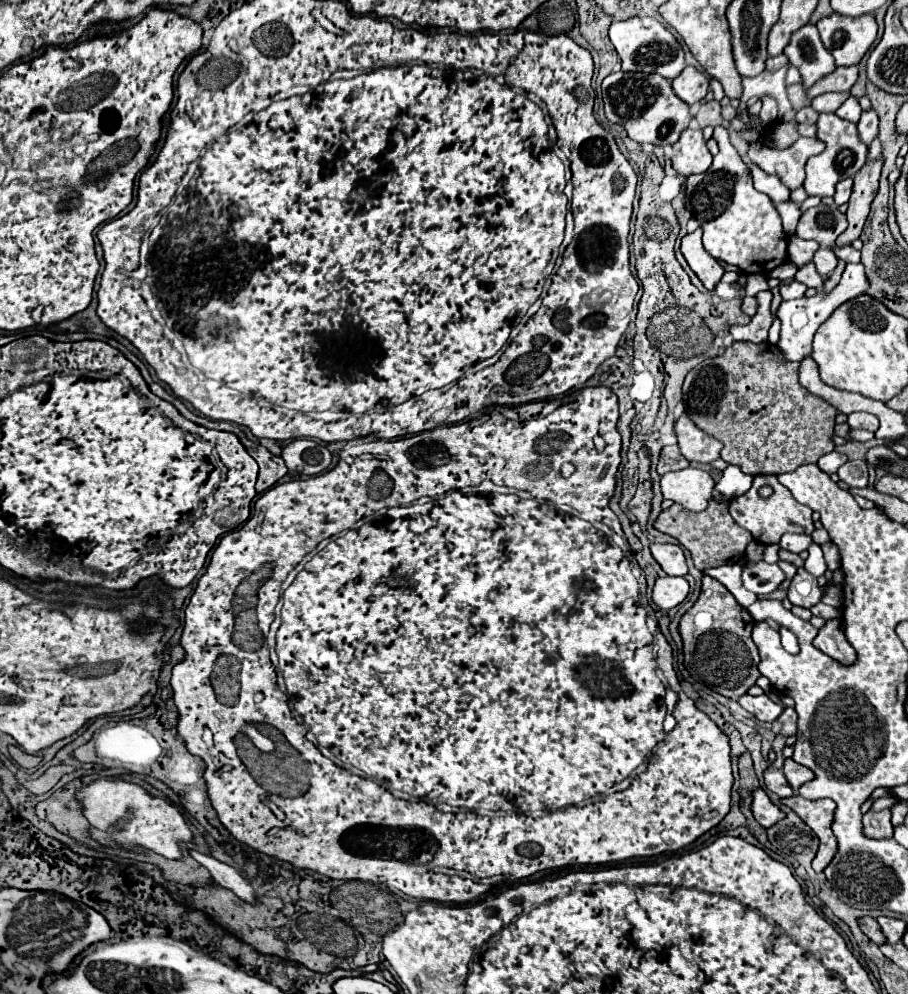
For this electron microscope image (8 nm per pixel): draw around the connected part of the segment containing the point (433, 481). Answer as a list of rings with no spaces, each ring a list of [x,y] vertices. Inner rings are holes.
[[[596,386],[596,388],[584,388],[584,390],[578,390],[578,392],[572,392],[572,394],[570,394],[570,396],[568,396],[568,398],[562,398],[562,400],[542,400],[542,402],[532,402],[532,404],[522,404],[522,406],[516,406],[516,408],[508,408],[508,406],[498,406],[498,408],[492,408],[492,412],[490,412],[490,414],[484,414],[484,416],[482,416],[482,418],[480,418],[480,422],[462,422],[462,424],[452,424],[452,426],[438,426],[438,428],[434,428],[434,430],[428,430],[428,432],[420,432],[420,434],[416,434],[416,436],[410,436],[410,438],[400,438],[400,440],[390,440],[390,442],[389,442],[389,441],[385,441],[385,440],[376,440],[376,441],[373,441],[373,442],[366,442],[366,443],[363,443],[363,442],[362,442],[362,443],[358,443],[358,444],[355,444],[355,445],[352,445],[352,446],[349,446],[349,447],[346,447],[346,448],[344,448],[344,449],[343,449],[343,450],[342,450],[342,451],[341,451],[341,453],[340,453],[340,455],[339,455],[339,457],[340,457],[340,462],[338,462],[338,464],[336,464],[336,466],[334,466],[334,468],[332,468],[332,470],[328,470],[328,472],[324,472],[324,474],[318,474],[318,476],[310,476],[310,478],[308,478],[308,477],[307,477],[307,476],[305,476],[305,475],[302,475],[302,474],[298,474],[298,473],[291,473],[291,480],[292,480],[292,482],[288,482],[288,481],[290,481],[290,474],[289,474],[289,473],[288,473],[288,474],[287,474],[287,475],[285,475],[285,476],[284,476],[284,477],[283,477],[283,478],[281,478],[281,479],[280,479],[280,480],[279,480],[279,481],[278,481],[278,482],[277,482],[277,483],[278,483],[278,484],[276,484],[276,486],[272,486],[272,488],[270,488],[270,490],[266,490],[266,492],[264,492],[264,494],[262,494],[262,496],[261,496],[261,494],[257,494],[257,496],[256,496],[256,497],[255,497],[255,498],[254,498],[254,499],[253,499],[253,501],[252,501],[252,503],[251,503],[251,513],[252,513],[252,515],[253,515],[253,513],[254,513],[254,516],[252,516],[252,520],[248,520],[248,522],[246,522],[246,524],[244,524],[244,526],[240,526],[240,528],[236,528],[236,530],[232,530],[232,532],[228,532],[228,534],[226,534],[226,536],[224,536],[224,538],[222,538],[222,540],[220,540],[220,544],[218,544],[218,546],[216,546],[216,548],[214,548],[214,552],[212,552],[212,558],[210,558],[210,564],[208,564],[208,568],[206,568],[206,574],[204,574],[204,576],[202,576],[202,578],[200,578],[200,580],[198,580],[198,586],[196,586],[196,590],[194,590],[194,594],[192,594],[192,598],[190,598],[190,606],[192,606],[192,608],[186,608],[186,626],[184,626],[184,632],[182,632],[182,648],[184,648],[184,650],[186,650],[186,652],[192,652],[192,656],[186,656],[186,660],[184,660],[184,662],[180,662],[180,664],[176,664],[176,666],[174,666],[174,670],[172,670],[172,688],[174,688],[174,702],[176,702],[176,708],[178,708],[178,710],[180,710],[180,720],[178,720],[178,728],[180,728],[180,730],[178,730],[178,734],[180,734],[180,736],[184,736],[184,742],[186,742],[186,746],[188,746],[188,750],[190,750],[190,752],[192,752],[192,754],[194,754],[194,756],[200,756],[200,758],[201,758],[201,759],[202,759],[202,760],[204,760],[204,763],[205,763],[205,764],[206,764],[206,772],[204,772],[204,778],[206,778],[206,782],[208,782],[208,794],[210,794],[210,800],[212,800],[212,806],[214,806],[214,810],[216,810],[216,812],[218,812],[218,818],[220,818],[220,822],[222,822],[222,824],[224,824],[224,826],[226,826],[226,828],[228,828],[228,832],[230,832],[230,834],[232,834],[232,836],[234,836],[234,838],[236,838],[236,840],[240,840],[240,842],[244,842],[244,844],[248,844],[248,846],[250,846],[250,848],[254,848],[254,850],[258,850],[258,852],[264,852],[264,854],[268,854],[268,856],[272,856],[272,858],[278,858],[278,860],[284,860],[284,862],[290,862],[290,864],[292,864],[292,866],[296,866],[296,868],[306,868],[306,870],[312,870],[312,872],[318,872],[318,874],[324,874],[324,876],[328,876],[328,878],[334,878],[334,880],[362,880],[362,882],[372,882],[372,884],[380,884],[380,882],[384,882],[384,880],[386,880],[386,886],[388,886],[388,888],[396,888],[396,890],[400,890],[400,892],[404,892],[404,894],[406,894],[406,896],[410,896],[410,898],[418,898],[418,900],[434,900],[434,902],[456,902],[456,904],[466,904],[466,902],[470,902],[470,900],[474,900],[474,898],[476,898],[476,896],[480,896],[480,882],[478,882],[478,880],[482,880],[482,878],[484,878],[484,876],[496,876],[496,874],[510,874],[510,876],[512,876],[512,878],[528,878],[528,876],[532,876],[532,874],[536,874],[536,872],[542,872],[542,870],[550,870],[550,868],[562,868],[562,866],[574,866],[574,865],[592,865],[592,866],[596,866],[596,865],[603,865],[603,864],[607,864],[607,863],[612,863],[612,862],[614,862],[614,863],[616,863],[616,862],[617,862],[617,863],[621,863],[621,862],[623,862],[623,861],[625,861],[625,860],[628,860],[628,858],[636,858],[636,856],[656,856],[656,854],[662,854],[662,852],[676,852],[676,850],[682,850],[682,848],[686,848],[686,846],[688,846],[688,844],[692,844],[692,842],[694,842],[694,840],[696,840],[696,838],[700,838],[700,836],[702,836],[702,834],[704,834],[704,832],[708,832],[708,830],[710,830],[710,828],[714,828],[714,826],[716,826],[716,824],[718,824],[718,822],[720,822],[720,820],[722,820],[722,818],[724,818],[724,816],[726,816],[726,814],[728,814],[728,812],[730,812],[730,790],[732,790],[732,764],[730,764],[730,740],[728,740],[728,736],[726,736],[726,734],[724,734],[724,732],[722,732],[722,730],[720,730],[720,728],[718,728],[718,726],[716,726],[716,724],[714,724],[714,722],[712,722],[712,720],[710,720],[710,718],[708,718],[708,716],[706,716],[706,714],[704,714],[704,712],[700,712],[700,710],[698,710],[698,708],[696,708],[696,706],[694,706],[694,702],[692,702],[692,700],[690,700],[690,698],[688,698],[688,696],[686,696],[686,694],[684,694],[684,692],[683,692],[683,691],[682,691],[682,690],[681,690],[681,689],[680,689],[680,685],[679,685],[679,686],[677,686],[677,688],[676,688],[676,689],[675,689],[675,691],[676,691],[676,692],[677,692],[677,693],[678,693],[678,694],[677,694],[677,693],[675,693],[675,692],[674,692],[674,691],[673,691],[673,690],[672,690],[672,689],[671,689],[671,688],[670,688],[670,686],[669,686],[669,684],[668,684],[668,683],[667,683],[667,681],[666,681],[666,680],[665,680],[665,679],[664,679],[664,678],[663,678],[663,677],[662,677],[662,676],[660,676],[660,677],[661,677],[661,680],[660,680],[660,678],[658,678],[658,674],[656,674],[656,660],[654,660],[654,654],[652,654],[652,634],[650,634],[650,632],[648,632],[648,626],[646,626],[646,614],[648,614],[648,612],[646,612],[646,610],[644,610],[644,608],[642,608],[642,606],[640,606],[640,602],[638,602],[638,582],[636,582],[636,578],[634,578],[634,576],[632,576],[632,572],[630,572],[630,562],[628,562],[628,558],[626,558],[626,556],[624,556],[624,552],[630,552],[630,546],[629,546],[629,543],[628,543],[628,541],[627,541],[627,539],[626,539],[626,536],[625,536],[625,534],[624,534],[624,532],[623,532],[623,530],[622,530],[622,528],[620,528],[620,520],[618,520],[618,516],[616,516],[616,514],[614,514],[614,512],[612,512],[612,510],[610,510],[610,506],[608,506],[608,502],[610,502],[610,498],[612,498],[612,494],[614,494],[614,488],[616,488],[616,470],[618,470],[618,466],[620,466],[620,444],[622,444],[622,442],[620,442],[620,434],[618,434],[618,430],[616,430],[616,420],[618,420],[618,398],[616,398],[616,394],[614,394],[614,392],[612,392],[612,390],[610,390],[610,388],[606,388],[606,386]],[[564,462],[572,462],[572,464],[574,464],[574,466],[576,466],[576,472],[574,472],[574,474],[572,474],[572,476],[570,476],[570,478],[564,478],[564,476],[562,476],[562,474],[560,474],[560,466],[562,466],[562,464],[564,464]],[[514,490],[524,490],[524,492],[528,492],[528,494],[530,494],[530,496],[532,496],[532,497],[531,497],[531,498],[529,498],[529,499],[522,499],[522,498],[520,498],[520,496],[516,496],[516,494],[515,494],[515,493],[514,493],[514,492],[513,492],[513,491],[514,491]],[[422,496],[432,496],[432,498],[434,498],[434,496],[442,496],[442,498],[436,498],[436,500],[430,500],[430,502],[426,502],[426,504],[410,504],[410,502],[416,502],[416,500],[418,500],[418,498],[422,498]],[[364,516],[370,516],[370,518],[368,518],[368,520],[366,520],[366,522],[364,522],[364,524],[362,524],[362,526],[360,526],[360,528],[352,528],[352,526],[354,526],[354,524],[356,524],[356,522],[358,522],[358,520],[362,520],[362,518],[364,518]],[[264,564],[272,564],[272,566],[274,566],[274,572],[272,572],[272,576],[270,576],[270,578],[268,578],[268,580],[266,580],[266,582],[264,582],[264,586],[262,586],[262,588],[260,588],[260,592],[258,592],[258,606],[256,606],[256,614],[258,614],[258,630],[240,630],[240,628],[236,628],[236,626],[234,626],[234,612],[232,612],[232,598],[234,598],[234,592],[236,592],[236,588],[238,588],[238,584],[240,584],[240,582],[242,582],[242,580],[244,580],[244,578],[248,578],[248,576],[250,576],[250,574],[252,574],[252,572],[254,572],[254,570],[256,570],[256,568],[260,568],[260,566],[264,566]],[[275,645],[276,645],[276,654],[278,654],[278,658],[280,658],[280,662],[278,662],[278,674],[282,674],[282,676],[284,676],[284,682],[286,682],[286,690],[288,690],[288,696],[290,696],[290,700],[292,700],[292,702],[294,702],[294,708],[296,708],[296,711],[295,711],[295,710],[294,710],[294,709],[292,709],[292,710],[290,710],[290,704],[288,704],[288,696],[286,696],[286,694],[284,694],[284,692],[286,692],[286,690],[280,690],[280,688],[278,688],[278,680],[276,680],[276,678],[278,678],[278,674],[276,674],[276,668],[274,668],[274,664],[272,664],[272,662],[270,662],[270,650],[268,650],[268,647],[269,647],[269,648],[271,648],[271,649],[272,649],[272,648],[274,648],[274,647],[275,647]],[[220,654],[232,654],[232,656],[236,656],[236,658],[237,658],[237,659],[238,659],[238,660],[239,660],[239,661],[240,661],[240,664],[242,664],[242,672],[240,672],[240,675],[239,675],[239,680],[240,680],[240,684],[242,684],[242,692],[240,692],[240,700],[238,700],[238,704],[236,704],[236,706],[224,706],[224,704],[220,704],[220,702],[218,702],[218,700],[216,700],[216,694],[214,694],[214,688],[212,688],[212,682],[210,682],[210,674],[212,674],[212,666],[214,666],[214,662],[216,662],[216,660],[218,660],[218,656],[220,656]],[[205,728],[208,728],[208,730],[210,730],[210,732],[212,732],[212,734],[214,734],[214,748],[212,748],[212,747],[208,747],[208,746],[207,746],[207,745],[206,745],[206,744],[204,744],[204,742],[202,742],[202,735],[203,735],[203,732],[204,732],[204,729],[205,729]],[[272,728],[274,728],[274,730],[278,730],[278,732],[280,732],[280,734],[282,734],[282,736],[284,736],[284,738],[286,738],[286,740],[288,740],[288,744],[290,744],[290,746],[294,746],[294,748],[296,748],[296,750],[298,750],[298,752],[300,752],[300,756],[302,756],[302,758],[304,758],[304,760],[306,760],[306,758],[308,758],[308,766],[310,766],[310,788],[308,788],[308,792],[306,792],[306,794],[302,794],[302,796],[298,796],[298,798],[292,798],[292,800],[288,800],[288,798],[282,798],[282,796],[274,796],[274,794],[272,794],[272,800],[270,800],[270,794],[268,794],[268,792],[266,792],[266,790],[264,790],[264,788],[262,788],[262,786],[260,786],[260,784],[256,784],[256,782],[254,782],[254,778],[252,778],[252,776],[251,776],[251,775],[250,775],[250,773],[249,773],[249,772],[248,772],[248,770],[247,770],[247,768],[246,768],[246,766],[244,766],[244,764],[242,764],[242,762],[241,762],[241,758],[238,758],[238,754],[237,754],[237,753],[236,753],[236,750],[237,750],[237,749],[236,749],[236,747],[235,747],[235,744],[234,744],[234,736],[236,736],[236,734],[246,734],[246,736],[248,736],[248,738],[250,738],[250,740],[252,740],[252,742],[254,742],[254,746],[256,746],[256,748],[258,748],[258,750],[262,750],[262,752],[272,752],[272,750],[274,750],[274,748],[276,748],[276,744],[274,744],[274,740],[272,740],[272,736],[270,736],[270,730],[272,730]],[[306,730],[310,730],[310,732],[314,732],[314,734],[316,734],[316,738],[318,738],[318,742],[320,742],[320,744],[322,744],[322,746],[328,746],[328,748],[330,748],[330,750],[332,750],[332,752],[334,752],[334,754],[336,754],[336,756],[338,756],[338,758],[340,758],[340,760],[342,760],[342,764],[341,764],[341,765],[338,765],[338,766],[336,766],[336,765],[337,765],[337,764],[334,764],[334,762],[332,762],[332,760],[328,760],[328,758],[326,758],[326,756],[322,756],[322,754],[320,754],[320,750],[318,750],[318,748],[316,748],[316,746],[314,746],[314,744],[312,744],[312,742],[308,742],[308,740],[306,740],[306,738],[304,738],[304,736],[306,736]],[[660,740],[664,740],[664,746],[660,746],[660,748],[658,748],[658,750],[656,750],[656,752],[654,752],[654,754],[652,754],[652,748],[654,748],[654,746],[656,746],[656,744],[658,744],[658,742],[660,742]],[[223,765],[231,765],[231,766],[232,766],[232,770],[231,770],[231,771],[229,771],[229,772],[223,772],[223,773],[231,773],[231,774],[230,774],[230,776],[224,776],[224,774],[218,774],[218,776],[216,776],[216,772],[218,772],[218,770],[220,770],[220,768],[221,768],[221,767],[222,767],[222,766],[223,766]],[[606,790],[608,790],[608,793],[613,793],[613,792],[617,792],[617,791],[623,791],[623,790],[624,790],[624,792],[620,792],[620,794],[608,794],[608,796],[604,796],[604,808],[588,808],[588,806],[570,806],[570,804],[574,804],[574,802],[578,802],[578,798],[582,798],[582,796],[588,796],[588,798],[592,798],[592,796],[600,796],[600,794],[604,794],[604,792],[606,792]],[[268,802],[276,802],[276,804],[278,804],[278,808],[280,808],[280,810],[282,810],[282,812],[284,812],[284,814],[286,814],[286,822],[288,822],[288,824],[290,824],[290,826],[288,826],[288,824],[286,824],[286,822],[282,822],[282,820],[278,820],[278,818],[276,818],[276,816],[274,816],[274,814],[272,814],[272,810],[270,810],[270,808],[268,808]],[[478,808],[484,808],[484,810],[522,810],[522,812],[528,812],[528,810],[544,810],[544,811],[543,811],[543,813],[545,813],[545,814],[547,814],[547,813],[548,813],[548,814],[547,814],[547,815],[544,815],[544,816],[543,816],[543,817],[540,817],[540,818],[533,818],[533,817],[530,817],[530,816],[528,816],[528,815],[526,815],[526,814],[525,814],[525,813],[522,813],[522,812],[521,812],[521,813],[520,813],[520,812],[514,812],[514,813],[512,813],[512,814],[508,814],[508,815],[506,815],[506,816],[504,816],[504,817],[501,817],[501,818],[492,818],[492,816],[503,816],[503,815],[504,815],[504,812],[503,812],[503,811],[496,811],[496,812],[486,812],[486,814],[480,814],[480,812],[472,812],[472,810],[478,810]],[[536,843],[538,843],[538,844],[539,844],[539,845],[540,845],[540,846],[542,846],[542,851],[541,851],[541,854],[540,854],[540,855],[539,855],[539,856],[538,856],[538,857],[537,857],[537,858],[536,858]],[[444,868],[448,868],[448,870],[456,870],[456,872],[448,872],[448,874],[446,874],[446,872],[442,872],[442,870],[444,870]]]

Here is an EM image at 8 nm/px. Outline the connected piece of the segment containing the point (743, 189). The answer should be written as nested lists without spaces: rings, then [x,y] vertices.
[[[714,128],[714,138],[720,152],[704,174],[688,176],[686,198],[692,206],[692,216],[704,230],[704,248],[726,264],[738,266],[744,274],[770,274],[776,266],[788,262],[788,236],[782,230],[782,220],[772,200],[754,190],[748,166],[742,162],[738,150],[728,140],[728,130]]]

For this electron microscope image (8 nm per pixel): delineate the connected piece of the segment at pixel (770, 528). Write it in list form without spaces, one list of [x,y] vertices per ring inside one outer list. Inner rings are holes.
[[[766,474],[754,476],[752,488],[750,488],[746,494],[742,494],[742,496],[738,496],[738,498],[734,498],[734,500],[730,502],[730,514],[732,514],[732,518],[734,518],[742,528],[746,528],[746,530],[754,536],[754,540],[760,542],[760,544],[778,544],[780,538],[782,538],[782,534],[786,534],[786,532],[812,534],[812,530],[814,530],[812,510],[810,510],[808,506],[796,502],[794,496],[792,496],[792,494],[778,482],[778,478],[772,476],[772,474],[770,474],[770,476],[766,476]],[[762,486],[770,486],[770,488],[772,488],[772,494],[770,494],[768,498],[764,498],[764,496],[758,494],[758,490],[760,490]]]

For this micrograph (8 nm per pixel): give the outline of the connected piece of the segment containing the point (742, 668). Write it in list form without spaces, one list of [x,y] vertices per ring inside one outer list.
[[[712,576],[702,578],[702,592],[694,606],[682,616],[678,632],[684,642],[684,666],[696,682],[736,700],[748,692],[760,678],[758,648],[750,638],[754,618],[736,602],[736,598]]]

